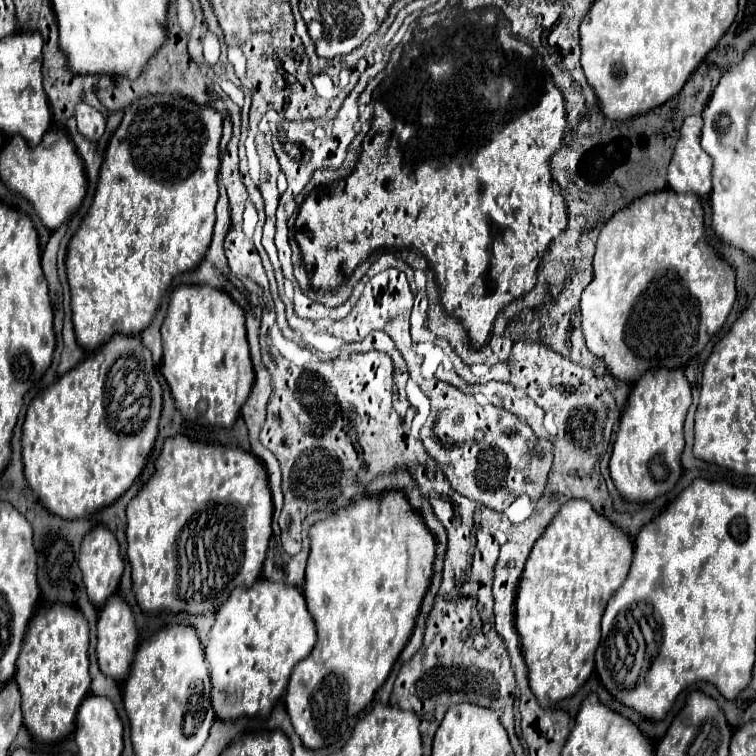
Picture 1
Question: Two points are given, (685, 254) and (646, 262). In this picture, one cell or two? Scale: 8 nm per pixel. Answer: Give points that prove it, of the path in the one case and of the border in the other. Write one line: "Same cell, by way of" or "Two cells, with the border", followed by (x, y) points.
Same cell, by way of (672, 253)

